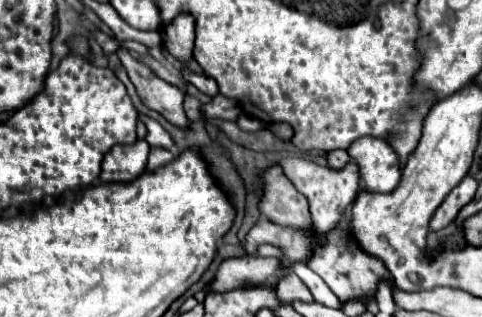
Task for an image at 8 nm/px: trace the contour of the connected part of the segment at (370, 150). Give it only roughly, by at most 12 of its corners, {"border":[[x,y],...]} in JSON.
{"border":[[364,137],[348,149],[360,187],[390,193],[400,181],[386,141]]}

